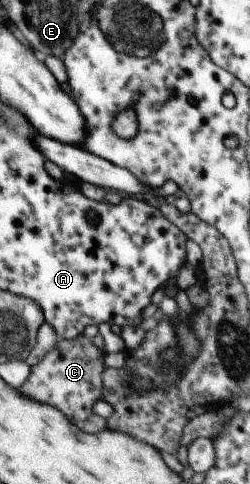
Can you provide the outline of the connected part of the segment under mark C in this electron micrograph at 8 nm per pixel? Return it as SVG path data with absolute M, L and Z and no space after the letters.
M78 335L75 339L58 339L55 348L49 350L44 358L30 368L26 382L21 386L25 396L61 408L69 420L82 422L91 414L91 406L95 406L101 396L101 376L103 374L103 350L95 348L87 338Z

